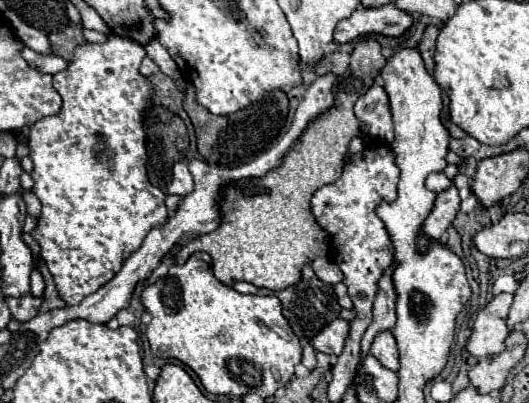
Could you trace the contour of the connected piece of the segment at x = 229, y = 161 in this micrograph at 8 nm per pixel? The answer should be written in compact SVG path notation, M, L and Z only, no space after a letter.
M187 83L183 107L185 107L185 111L191 117L191 123L195 127L199 153L209 163L237 167L241 163L255 159L259 153L263 153L279 137L279 131L285 127L285 119L289 113L289 99L283 91L276 89L267 93L261 101L251 103L247 109L241 109L241 111L231 113L227 117L219 117L219 115L209 113L207 109L203 109L203 105L197 103L195 87L191 83Z

